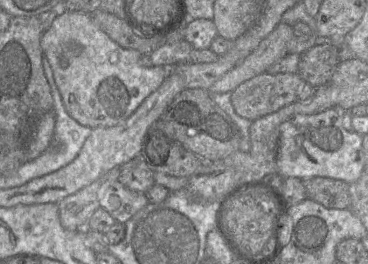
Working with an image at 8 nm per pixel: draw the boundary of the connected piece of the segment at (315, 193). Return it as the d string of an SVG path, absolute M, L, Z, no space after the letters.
M312 177L303 180L306 198L326 208L350 209L349 184L333 178Z

